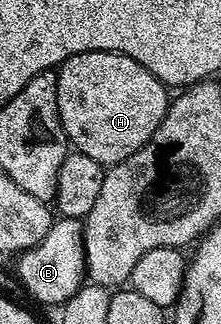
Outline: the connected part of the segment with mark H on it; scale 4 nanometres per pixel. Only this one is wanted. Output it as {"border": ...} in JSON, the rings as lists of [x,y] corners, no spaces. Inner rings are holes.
{"border":[[[109,50],[70,56],[56,70],[58,112],[69,143],[107,168],[126,160],[154,136],[170,105],[170,90],[138,60]]]}

